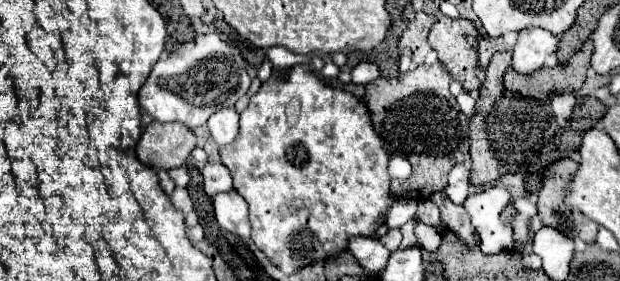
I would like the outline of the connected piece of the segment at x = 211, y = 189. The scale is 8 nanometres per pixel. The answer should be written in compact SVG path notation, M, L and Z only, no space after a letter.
M206 164L202 176L204 176L204 192L210 198L214 194L227 192L233 188L231 174L223 164Z

